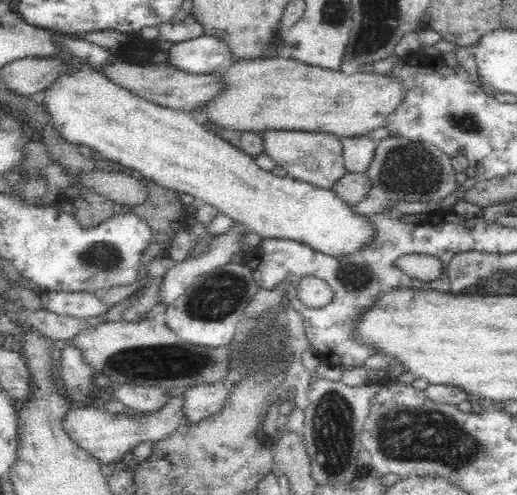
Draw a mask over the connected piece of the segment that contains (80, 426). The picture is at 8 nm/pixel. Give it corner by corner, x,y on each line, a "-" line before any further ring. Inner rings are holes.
172,398
168,400
168,404
164,404
160,410
150,412
146,416
140,414
108,414
102,408
76,408
70,410
66,420
64,420
64,428
70,432
72,440
82,446
90,456
94,456
96,460
104,464
116,464
118,460
122,460
124,454
128,454
130,450
136,452
136,448
142,442
160,442
170,438
178,426
182,426
184,414
182,414
182,398

